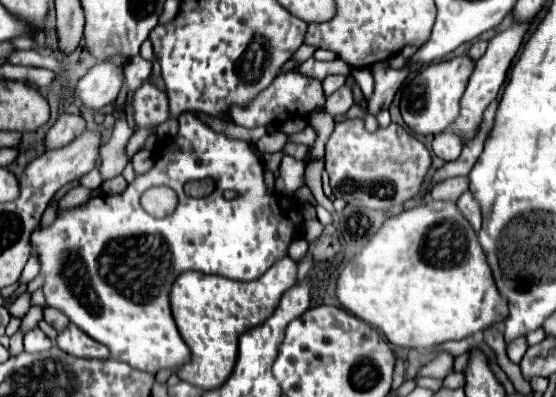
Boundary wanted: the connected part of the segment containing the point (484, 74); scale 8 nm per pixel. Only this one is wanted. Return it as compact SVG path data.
M523 22L509 26L505 32L497 34L497 36L489 42L489 48L487 48L485 56L477 60L475 70L473 70L471 80L469 80L469 86L467 86L463 98L461 98L461 116L459 116L459 118L453 122L453 126L451 126L451 130L453 130L457 136L461 136L463 140L471 140L471 138L477 134L477 128L479 128L481 118L483 118L483 112L485 112L485 108L491 104L491 100L497 98L501 86L505 84L507 72L509 72L509 68L511 68L511 64L513 64L517 52L521 50L521 44L523 44L523 38L525 38L527 30L529 30L529 24L523 24Z

